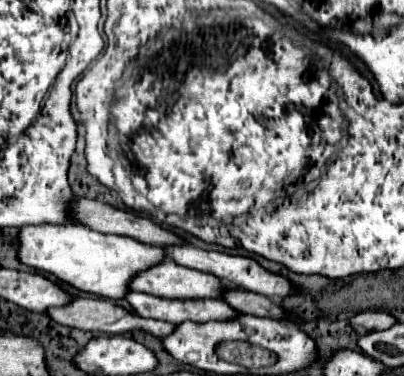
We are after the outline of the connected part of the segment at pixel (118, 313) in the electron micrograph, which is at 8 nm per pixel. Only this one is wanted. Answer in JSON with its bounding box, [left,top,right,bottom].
[48,297,176,339]

